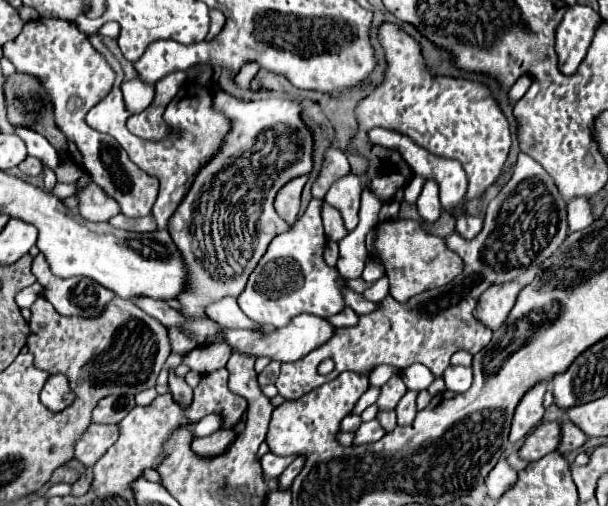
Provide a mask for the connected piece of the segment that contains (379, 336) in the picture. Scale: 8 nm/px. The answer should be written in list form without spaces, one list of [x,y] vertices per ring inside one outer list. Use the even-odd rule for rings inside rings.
[[[519,153],[511,179],[487,207],[481,233],[473,239],[463,239],[455,231],[447,239],[449,249],[453,249],[465,261],[463,273],[449,285],[425,291],[407,303],[399,303],[393,297],[387,297],[379,303],[381,309],[369,315],[361,315],[357,327],[337,329],[331,341],[301,361],[283,363],[275,383],[279,395],[285,399],[299,399],[305,393],[335,379],[343,371],[367,373],[381,363],[393,365],[397,369],[423,363],[431,369],[435,379],[443,377],[443,371],[449,367],[449,359],[455,351],[467,349],[469,353],[479,353],[493,335],[473,317],[479,295],[493,283],[513,281],[519,273],[533,265],[535,255],[537,263],[551,257],[565,237],[567,209],[561,193],[557,191],[549,173],[535,159]],[[325,357],[335,361],[335,371],[327,377],[321,377],[317,373],[317,365]]]

